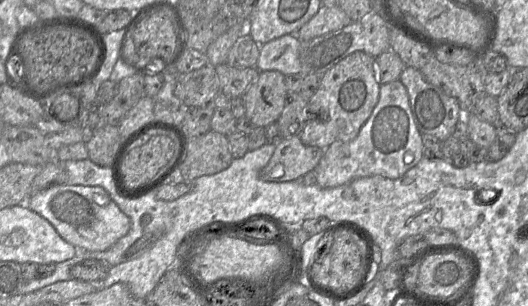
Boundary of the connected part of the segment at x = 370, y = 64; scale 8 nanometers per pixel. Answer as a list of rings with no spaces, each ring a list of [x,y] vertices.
[[[362,51],[354,52],[325,72],[317,91],[309,99],[301,141],[312,147],[326,149],[336,141],[350,142],[356,138],[378,103],[381,83],[376,58]]]

